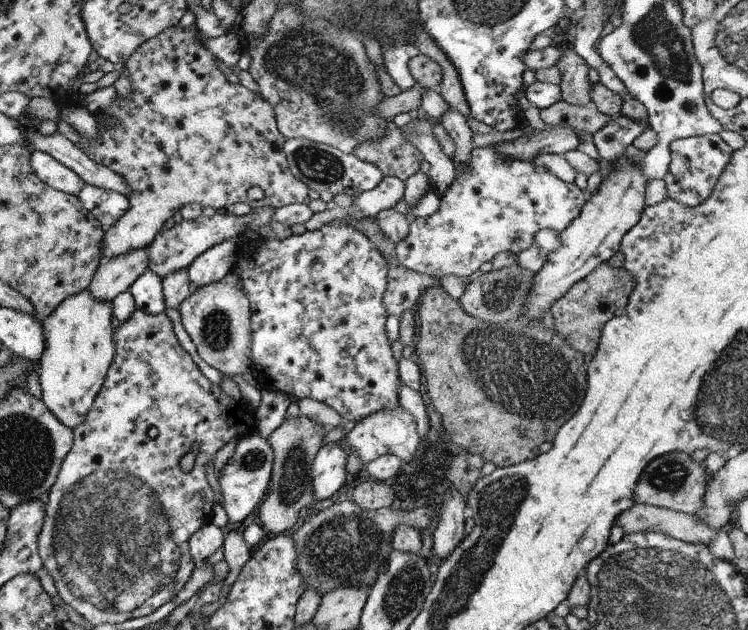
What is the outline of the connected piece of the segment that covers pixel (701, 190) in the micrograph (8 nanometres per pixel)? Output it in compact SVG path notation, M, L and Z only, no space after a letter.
M718 134L676 139L669 144L670 162L668 172L662 179L669 199L685 207L695 207L704 202L717 183L717 178L731 160L732 149Z

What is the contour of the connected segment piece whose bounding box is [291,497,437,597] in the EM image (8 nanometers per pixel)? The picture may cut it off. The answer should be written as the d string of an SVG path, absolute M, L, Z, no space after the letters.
M350 498L326 506L317 514L307 515L293 534L295 566L305 588L313 588L320 597L335 588L370 588L377 570L390 554L391 536L395 526L424 529L436 517L436 507L421 506L411 512L395 512L390 508L363 510Z

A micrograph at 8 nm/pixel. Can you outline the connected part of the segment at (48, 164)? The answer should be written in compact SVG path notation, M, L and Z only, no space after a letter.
M31 149L29 166L32 174L43 184L69 195L79 195L83 182L69 168L59 164L55 158L36 149Z

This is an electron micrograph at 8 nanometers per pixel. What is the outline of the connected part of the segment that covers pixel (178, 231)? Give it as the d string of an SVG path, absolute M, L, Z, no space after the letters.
M251 210L247 215L233 217L233 216L220 216L214 212L208 214L202 213L193 220L181 220L178 224L167 230L163 230L161 234L158 232L147 246L145 254L147 254L147 271L154 272L160 279L175 270L187 268L191 262L205 250L211 248L215 244L219 244L227 238L238 237L243 234L243 230L247 228L247 222L254 218L253 211Z

